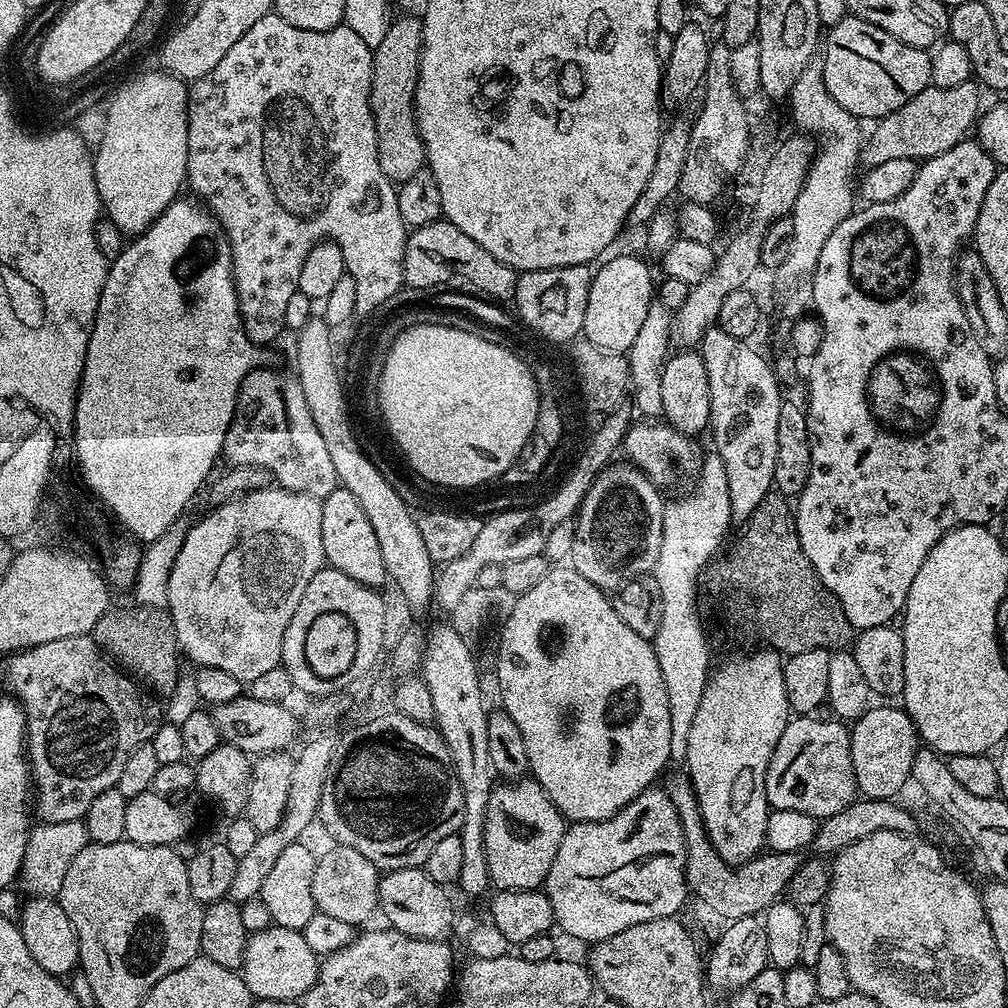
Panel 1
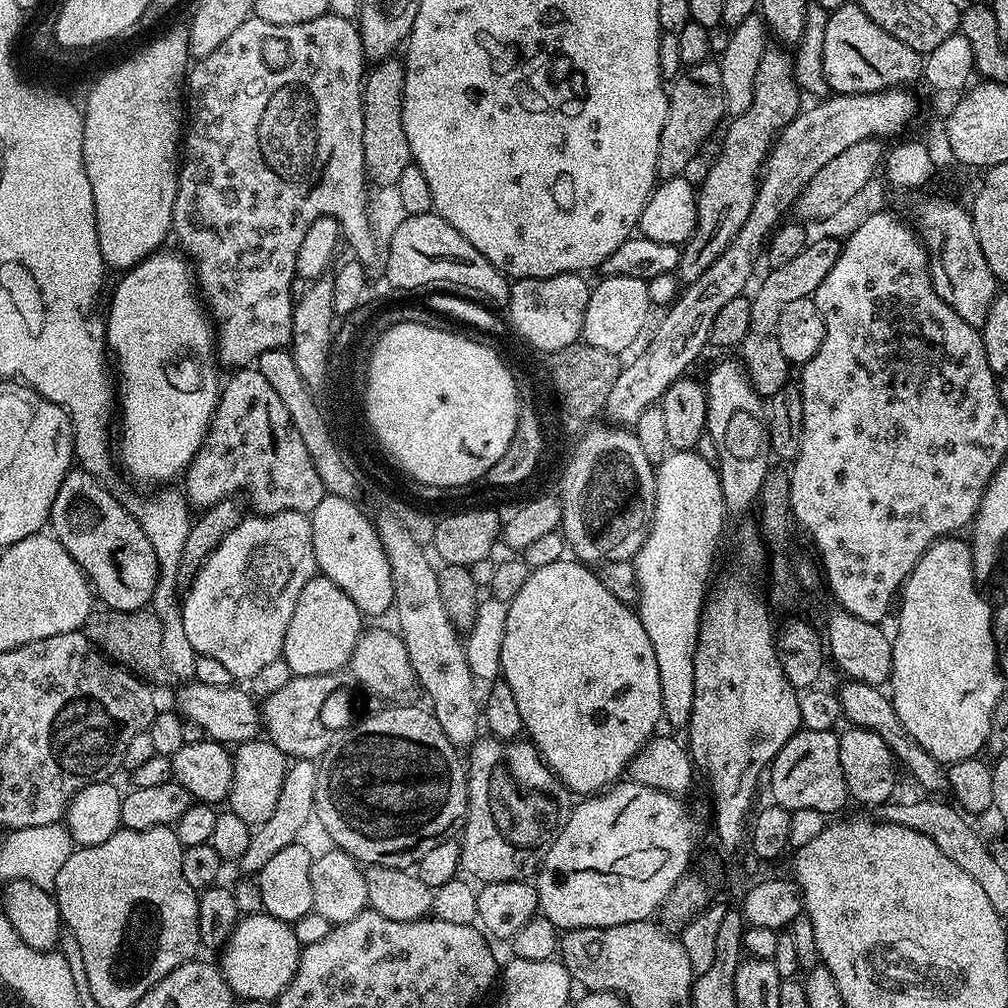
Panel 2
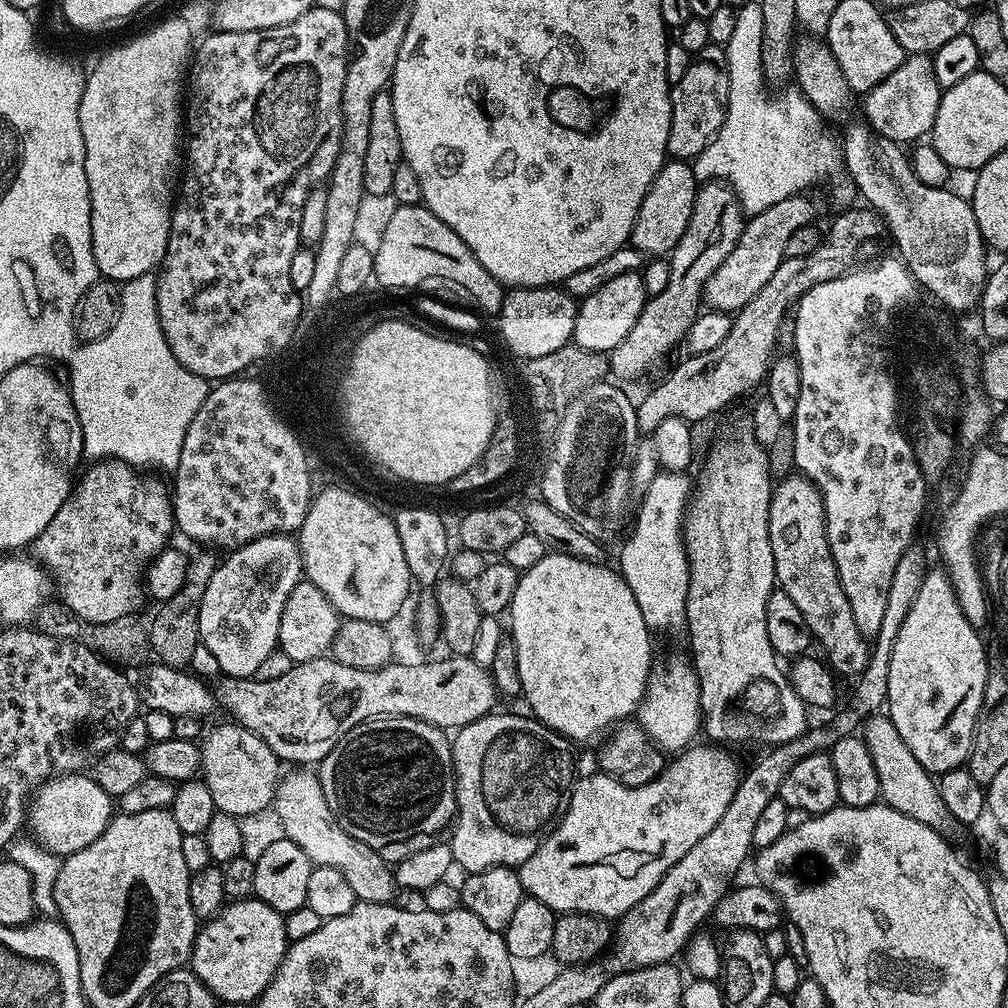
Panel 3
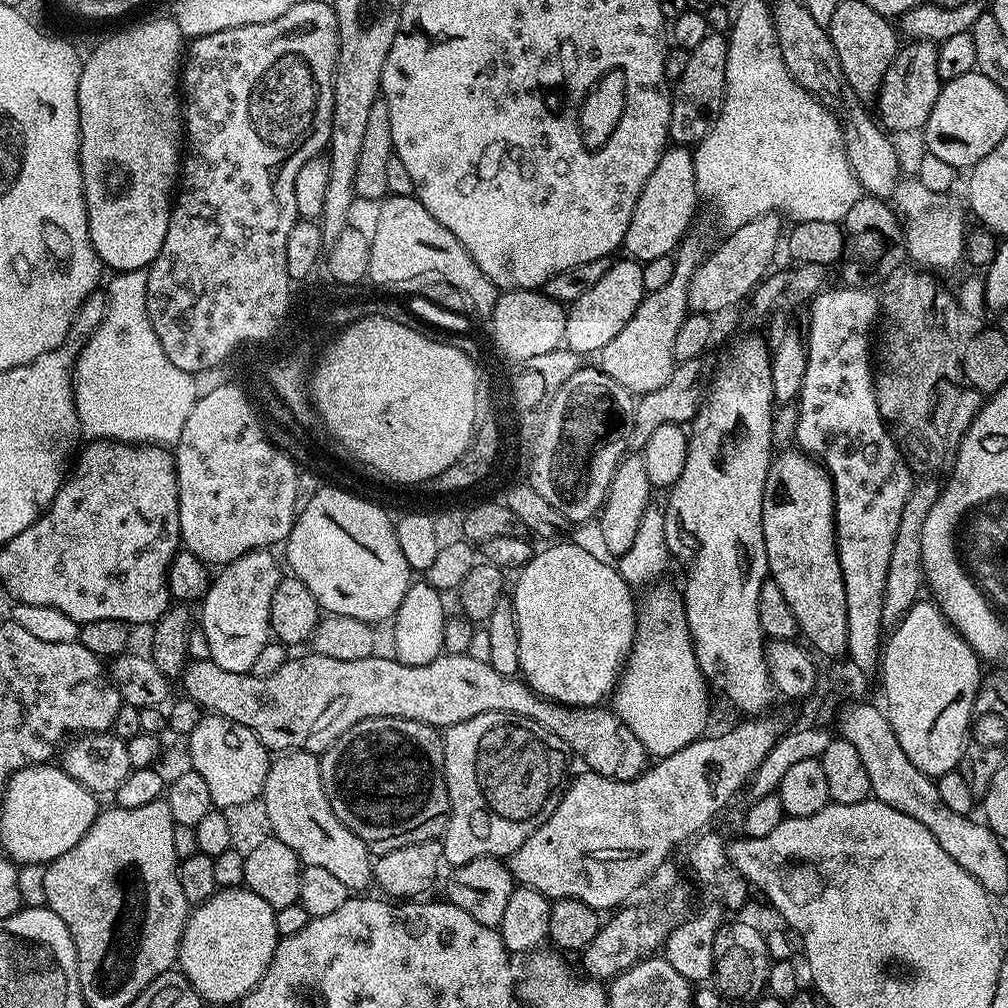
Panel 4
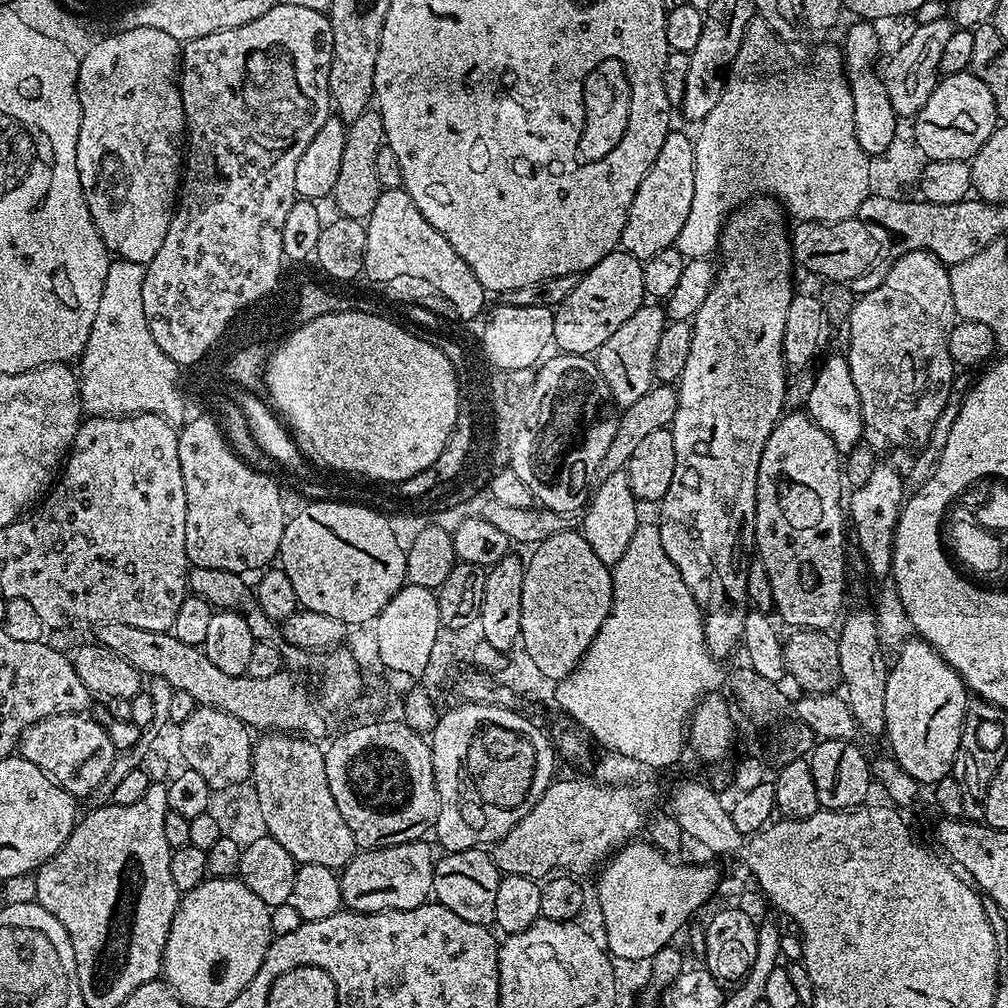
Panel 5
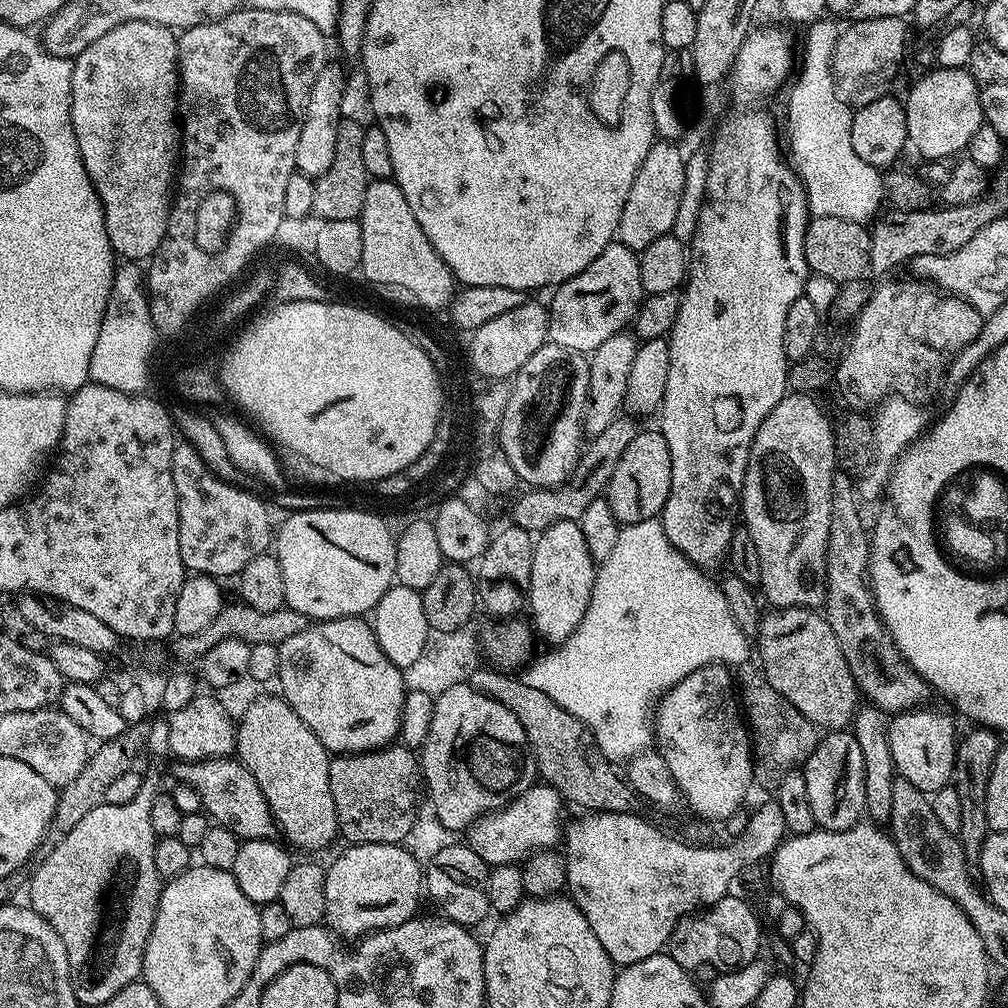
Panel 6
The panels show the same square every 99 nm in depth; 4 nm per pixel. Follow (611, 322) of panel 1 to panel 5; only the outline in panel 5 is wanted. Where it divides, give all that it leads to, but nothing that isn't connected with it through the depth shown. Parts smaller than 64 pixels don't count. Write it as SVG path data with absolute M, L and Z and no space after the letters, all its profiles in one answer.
M617 250L606 254L602 262L595 264L588 272L580 276L578 286L555 308L554 334L552 339L561 353L572 352L575 356L588 356L646 303L646 293L642 286L643 263L630 253Z

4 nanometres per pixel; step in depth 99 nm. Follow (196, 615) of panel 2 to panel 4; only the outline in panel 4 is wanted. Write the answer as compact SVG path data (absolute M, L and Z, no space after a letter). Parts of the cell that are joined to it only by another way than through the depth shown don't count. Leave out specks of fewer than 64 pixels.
M257 550L247 552L242 558L223 565L220 572L208 585L208 591L199 601L200 620L198 627L206 634L206 642L210 642L210 659L222 670L231 672L251 672L262 646L270 643L270 598L274 598L274 590L278 590L278 582L282 575L280 564L271 556L271 551Z

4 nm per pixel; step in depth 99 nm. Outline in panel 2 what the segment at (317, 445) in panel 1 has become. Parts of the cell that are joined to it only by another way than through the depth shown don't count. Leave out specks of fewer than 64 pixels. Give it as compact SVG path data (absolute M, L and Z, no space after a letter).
M236 370L222 384L220 400L202 446L182 473L183 495L196 510L205 510L245 492L257 513L311 514L326 495L322 479L295 430L290 414L270 383L257 370Z

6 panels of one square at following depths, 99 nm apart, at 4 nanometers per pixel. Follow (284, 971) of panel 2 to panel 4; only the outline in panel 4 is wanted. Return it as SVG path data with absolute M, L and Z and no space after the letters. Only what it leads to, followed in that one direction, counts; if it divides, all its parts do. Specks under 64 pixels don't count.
M243 886L221 888L209 900L195 905L189 911L180 943L178 968L190 982L190 986L194 986L194 990L201 1000L209 1005L235 1005L259 982L262 974L266 974L266 970L274 958L277 943L276 909L266 902L262 902L262 898L258 898L258 894L254 894Z

